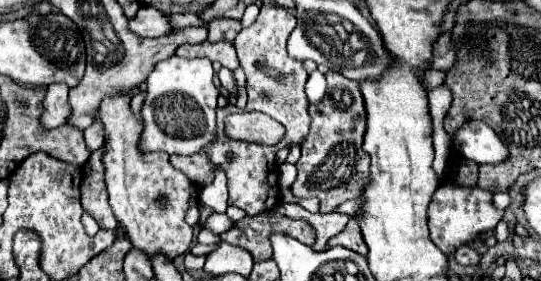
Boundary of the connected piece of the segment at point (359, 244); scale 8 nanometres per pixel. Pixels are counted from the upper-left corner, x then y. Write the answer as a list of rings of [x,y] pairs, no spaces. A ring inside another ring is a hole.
[[[352,218],[352,220],[348,222],[348,226],[344,228],[344,232],[340,232],[338,236],[334,236],[334,238],[328,240],[328,248],[334,248],[334,246],[346,246],[346,248],[350,248],[350,250],[366,256],[368,248],[366,248],[366,244],[364,244],[362,234],[360,234],[358,218]]]

